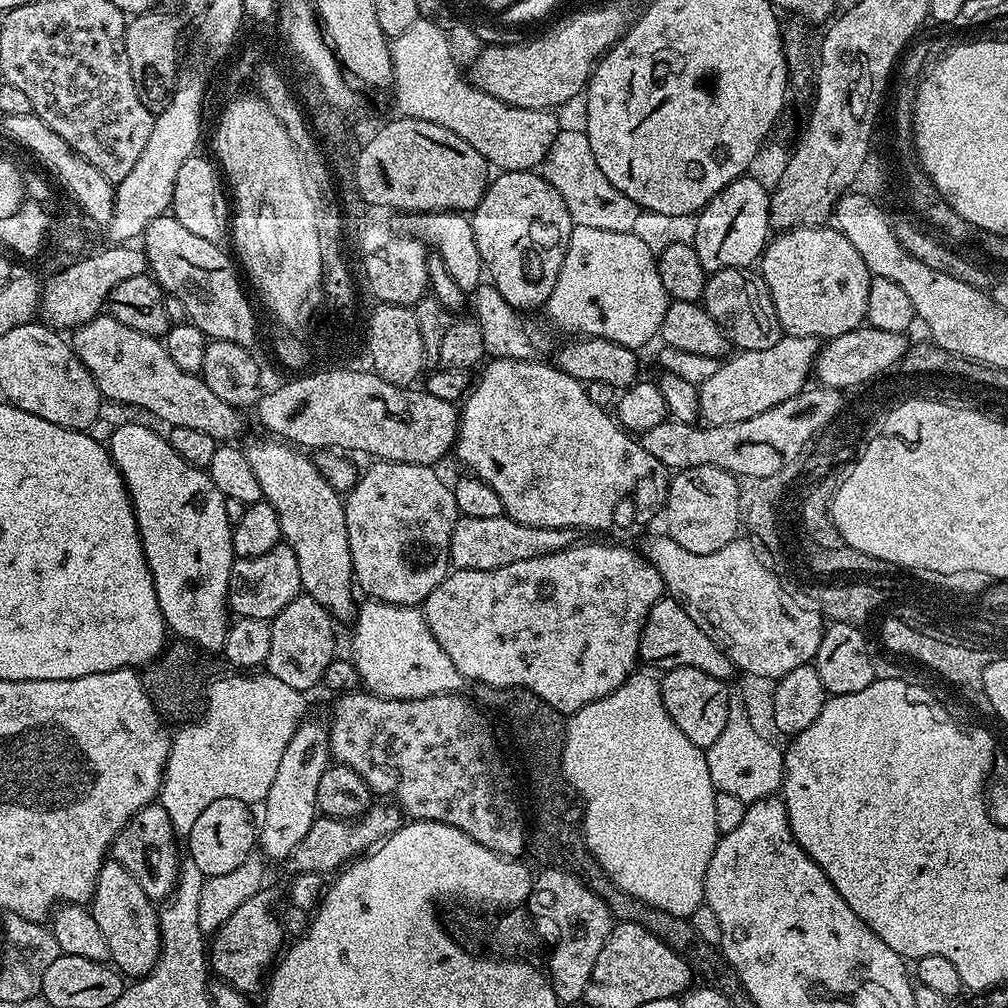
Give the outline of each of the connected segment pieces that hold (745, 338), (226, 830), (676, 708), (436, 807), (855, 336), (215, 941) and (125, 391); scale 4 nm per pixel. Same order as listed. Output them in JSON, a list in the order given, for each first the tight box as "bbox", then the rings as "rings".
[{"bbox":[702,268,781,352],"rings":[[[731,268],[711,273],[704,287],[702,306],[724,331],[724,336],[733,349],[742,352],[770,350],[770,346],[774,346],[774,342],[781,338],[778,310],[774,310],[770,290],[764,277],[752,268]]]},{"bbox":[186,797,258,878],"rings":[[[241,797],[234,798],[218,798],[218,802],[210,802],[210,806],[206,806],[206,810],[202,810],[202,814],[198,814],[194,826],[186,834],[188,840],[188,848],[186,844],[186,852],[190,855],[190,862],[194,866],[198,866],[198,870],[202,870],[205,878],[217,876],[218,874],[226,874],[230,870],[235,870],[237,866],[242,866],[242,862],[246,862],[248,856],[253,855],[254,849],[258,844],[258,824],[252,820],[253,809]]]},{"bbox":[659,668,729,749],"rings":[[[670,668],[659,677],[662,702],[674,718],[678,730],[694,742],[694,746],[708,749],[722,734],[728,713],[729,685],[697,668]]]},{"bbox":[327,690,526,857],"rings":[[[364,690],[341,695],[337,699],[340,701],[332,708],[332,720],[327,721],[331,759],[337,764],[350,766],[350,770],[360,775],[362,782],[366,782],[377,797],[399,804],[405,817],[454,826],[499,856],[523,857],[526,852],[526,820],[524,824],[524,812],[516,797],[512,772],[496,745],[497,733],[489,717],[471,699],[468,701],[460,695],[444,692],[440,696],[427,696],[424,700],[389,700]]]},{"bbox":[815,326,910,390],"rings":[[[861,326],[841,336],[833,336],[816,355],[815,379],[820,379],[817,381],[823,387],[841,390],[856,388],[859,384],[867,385],[907,354],[910,347],[908,338],[903,332],[878,330],[871,326]]]},{"bbox":[206,890,286,994],"rings":[[[261,890],[254,894],[254,898],[246,898],[246,902],[226,918],[219,930],[211,933],[210,947],[206,952],[211,975],[219,983],[228,984],[245,994],[259,993],[265,987],[266,977],[286,944],[285,925],[277,913],[276,916],[272,913],[272,900],[266,893]]]},{"bbox":[70,314,245,442],"rings":[[[111,314],[98,315],[90,322],[80,325],[73,336],[76,337],[71,337],[70,343],[76,349],[76,356],[84,363],[86,370],[90,370],[105,401],[116,401],[132,410],[145,408],[150,415],[157,416],[167,426],[202,430],[218,442],[235,441],[235,436],[243,430],[245,413],[230,406],[230,402],[222,402],[222,398],[218,398],[218,394],[206,386],[203,376],[181,370],[157,337],[143,336],[138,330],[130,330],[130,326],[122,326],[122,322],[118,322]]]}]

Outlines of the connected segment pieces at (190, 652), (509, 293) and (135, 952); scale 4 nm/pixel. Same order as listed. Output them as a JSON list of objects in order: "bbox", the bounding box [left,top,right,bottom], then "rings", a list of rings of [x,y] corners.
[{"bbox":[142,643,210,726],"rings":[[[169,643],[164,651],[143,669],[142,679],[146,694],[161,717],[168,722],[173,720],[176,726],[183,726],[201,719],[207,713],[210,687],[209,657],[203,648],[194,644],[175,643]]]},{"bbox":[470,171,573,310],"rings":[[[501,171],[470,214],[487,279],[514,310],[540,308],[552,297],[573,230],[566,202],[539,171]]]},{"bbox":[90,859,160,978],"rings":[[[105,859],[90,907],[94,922],[98,922],[106,937],[106,946],[110,946],[108,960],[125,977],[143,978],[150,975],[160,957],[160,914],[146,890],[138,886],[138,878],[134,878],[134,874],[130,874],[130,870],[126,870],[126,866],[117,860]]]}]

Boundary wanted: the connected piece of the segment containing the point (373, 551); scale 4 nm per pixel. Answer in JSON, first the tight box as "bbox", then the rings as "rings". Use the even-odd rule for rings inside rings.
{"bbox":[344,460,458,606],"rings":[[[376,460],[359,473],[356,484],[344,500],[346,530],[350,538],[352,575],[365,597],[398,606],[420,606],[447,578],[450,571],[450,538],[458,519],[456,499],[450,484],[427,464]]]}

